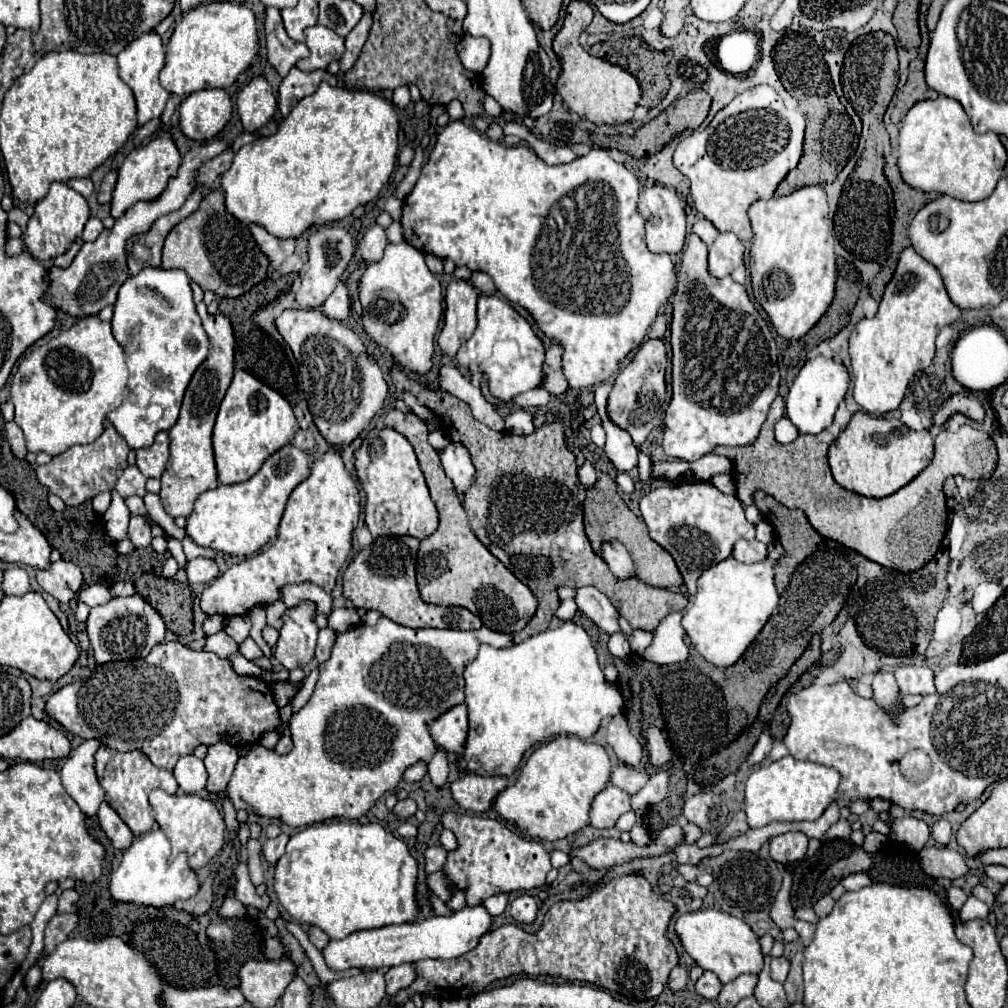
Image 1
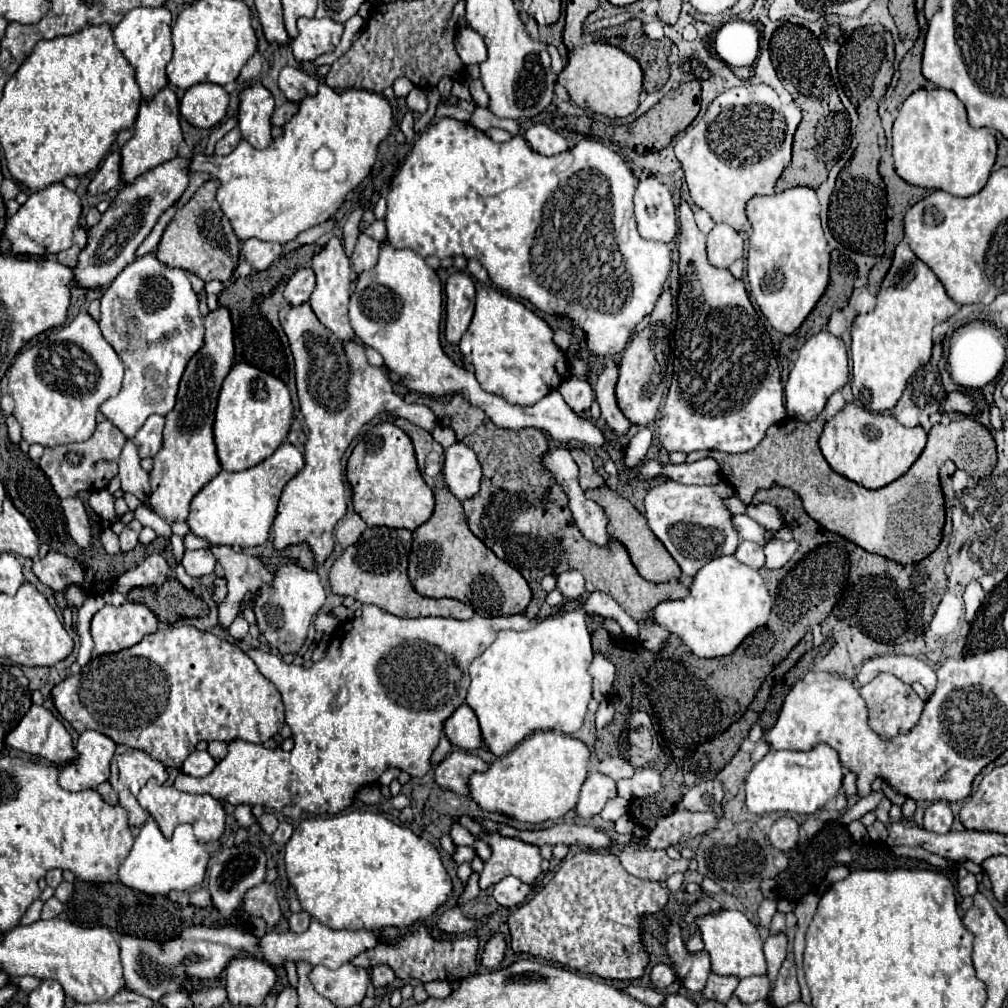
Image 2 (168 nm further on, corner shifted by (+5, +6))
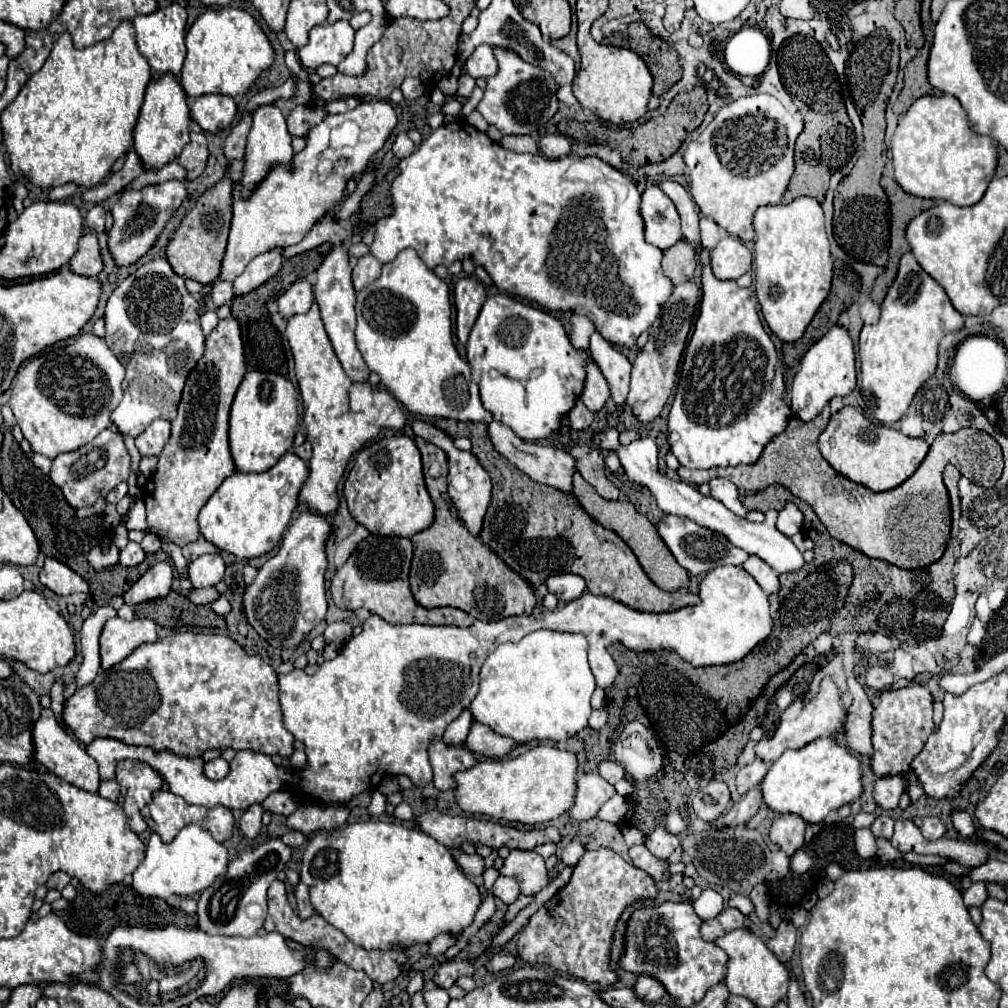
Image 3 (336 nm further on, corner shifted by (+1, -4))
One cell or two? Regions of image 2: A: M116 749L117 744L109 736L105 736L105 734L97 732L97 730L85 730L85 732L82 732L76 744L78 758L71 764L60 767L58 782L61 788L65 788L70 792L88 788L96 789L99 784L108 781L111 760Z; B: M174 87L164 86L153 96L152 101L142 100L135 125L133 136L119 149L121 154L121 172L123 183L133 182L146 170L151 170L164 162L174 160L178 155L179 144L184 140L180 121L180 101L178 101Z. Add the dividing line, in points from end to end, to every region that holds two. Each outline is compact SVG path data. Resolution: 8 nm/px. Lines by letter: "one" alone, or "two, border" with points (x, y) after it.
A: one
B: one

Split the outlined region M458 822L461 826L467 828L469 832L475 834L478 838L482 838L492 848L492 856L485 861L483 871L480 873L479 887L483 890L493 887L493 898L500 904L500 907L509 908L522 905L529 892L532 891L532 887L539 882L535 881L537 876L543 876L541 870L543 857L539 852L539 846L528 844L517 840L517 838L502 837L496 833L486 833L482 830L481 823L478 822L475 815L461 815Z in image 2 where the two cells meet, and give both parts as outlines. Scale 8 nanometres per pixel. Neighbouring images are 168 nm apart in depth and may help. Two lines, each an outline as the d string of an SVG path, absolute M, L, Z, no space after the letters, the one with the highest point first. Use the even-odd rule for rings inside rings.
M461 815L458 822L461 826L467 828L469 832L475 834L478 838L482 838L483 841L491 845L492 856L485 861L485 866L483 871L481 871L478 880L481 889L486 890L487 888L492 887L494 884L497 884L499 880L505 878L505 876L515 876L524 882L524 884L532 886L539 882L535 881L537 880L537 876L543 876L541 870L543 857L541 857L541 853L539 852L539 846L528 844L527 842L517 840L517 838L502 837L500 834L496 833L486 833L482 830L481 823L478 822L478 818L475 815Z
M505 876L492 887L493 898L500 904L500 907L509 908L522 905L533 886L524 884L515 876Z

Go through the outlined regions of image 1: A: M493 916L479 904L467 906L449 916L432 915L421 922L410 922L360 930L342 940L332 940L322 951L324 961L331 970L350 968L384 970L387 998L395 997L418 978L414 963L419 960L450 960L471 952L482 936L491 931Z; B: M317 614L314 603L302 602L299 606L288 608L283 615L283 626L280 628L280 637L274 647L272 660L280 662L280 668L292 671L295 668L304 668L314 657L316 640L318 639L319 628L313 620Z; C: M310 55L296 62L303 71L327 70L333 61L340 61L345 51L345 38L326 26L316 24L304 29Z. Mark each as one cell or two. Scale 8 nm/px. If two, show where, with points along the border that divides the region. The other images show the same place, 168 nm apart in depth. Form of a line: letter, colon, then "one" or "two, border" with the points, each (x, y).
A: two, border (413, 963), (400, 963), (384, 970)
B: one
C: one

